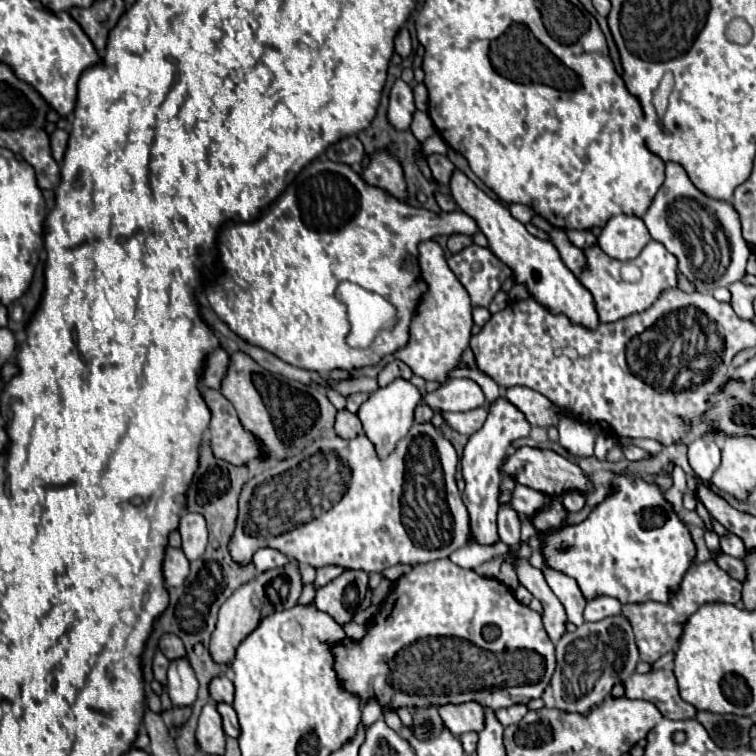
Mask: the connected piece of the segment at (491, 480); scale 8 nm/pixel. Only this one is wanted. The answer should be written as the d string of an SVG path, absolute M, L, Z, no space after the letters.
M500 397L494 405L488 407L488 421L482 425L482 429L478 429L474 435L470 435L466 447L464 447L464 455L462 455L462 475L466 481L466 489L462 493L462 501L468 509L470 515L470 537L472 543L478 545L494 545L500 541L498 537L498 527L496 527L496 513L498 513L498 487L502 481L502 463L508 455L508 447L512 445L512 441L526 437L530 431L528 421L524 419L524 415L518 409L512 409L512 405L508 405L508 401L504 401L504 397Z

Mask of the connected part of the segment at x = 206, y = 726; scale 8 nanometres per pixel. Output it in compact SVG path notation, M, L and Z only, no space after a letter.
M206 703L200 713L196 741L198 741L198 749L204 753L216 753L216 755L224 753L226 735L222 729L222 717L220 717L216 705L212 705L212 703Z

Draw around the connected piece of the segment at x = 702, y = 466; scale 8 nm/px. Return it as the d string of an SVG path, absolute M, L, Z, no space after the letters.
M696 439L688 445L688 463L696 477L710 481L720 465L720 449L712 439Z

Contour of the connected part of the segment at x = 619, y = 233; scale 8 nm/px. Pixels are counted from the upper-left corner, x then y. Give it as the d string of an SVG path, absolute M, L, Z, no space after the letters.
M618 215L612 217L598 235L598 247L612 259L628 261L640 255L650 241L650 233L640 217Z

